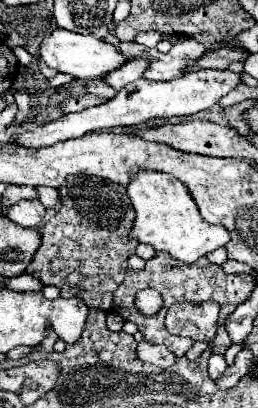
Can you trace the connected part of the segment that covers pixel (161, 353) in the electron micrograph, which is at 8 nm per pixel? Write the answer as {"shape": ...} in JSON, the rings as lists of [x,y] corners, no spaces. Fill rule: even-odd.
{"shape":[[[141,342],[137,346],[137,352],[139,352],[139,358],[159,368],[171,368],[175,364],[175,354],[165,346],[151,346],[147,342]]]}

